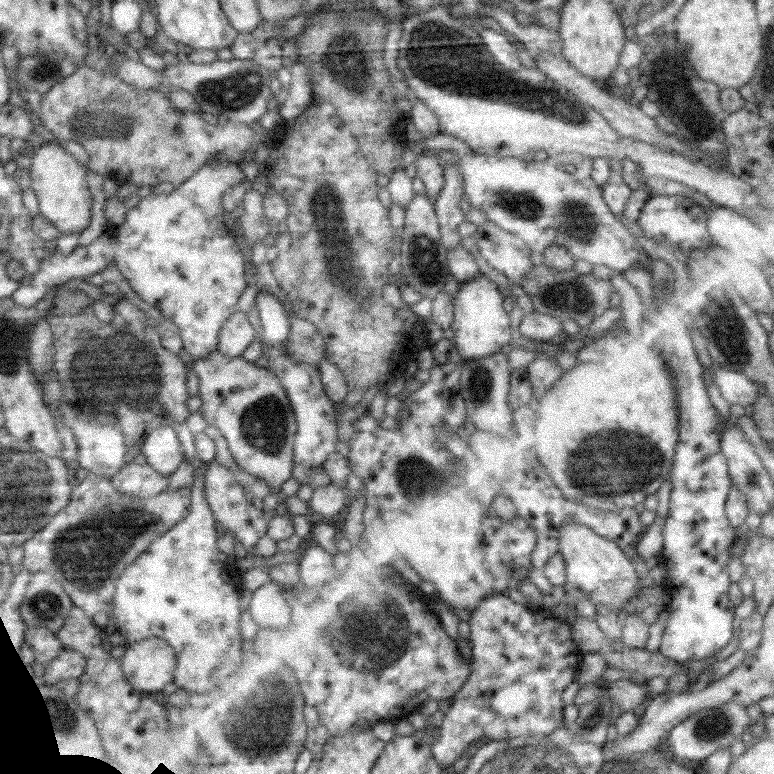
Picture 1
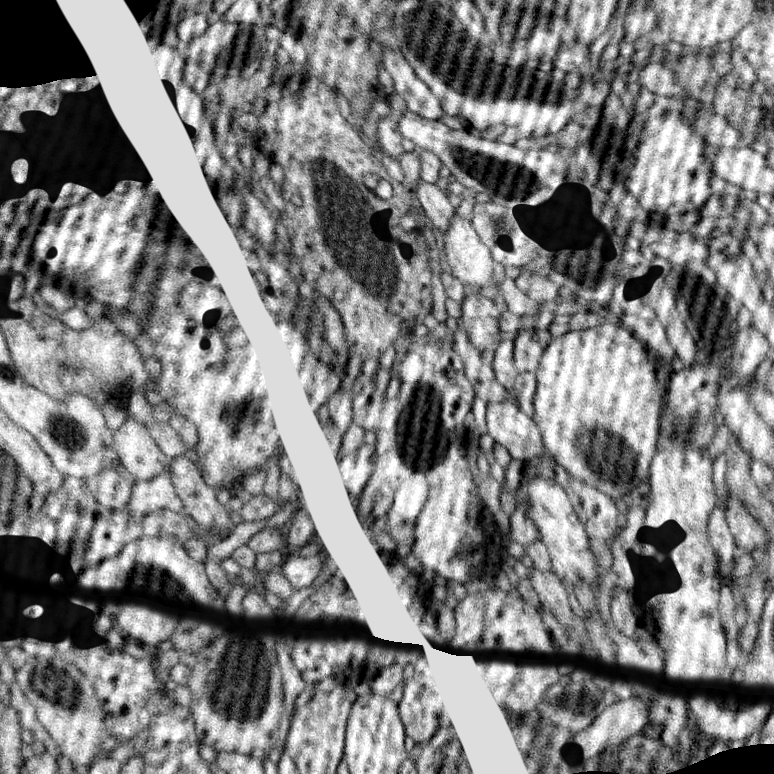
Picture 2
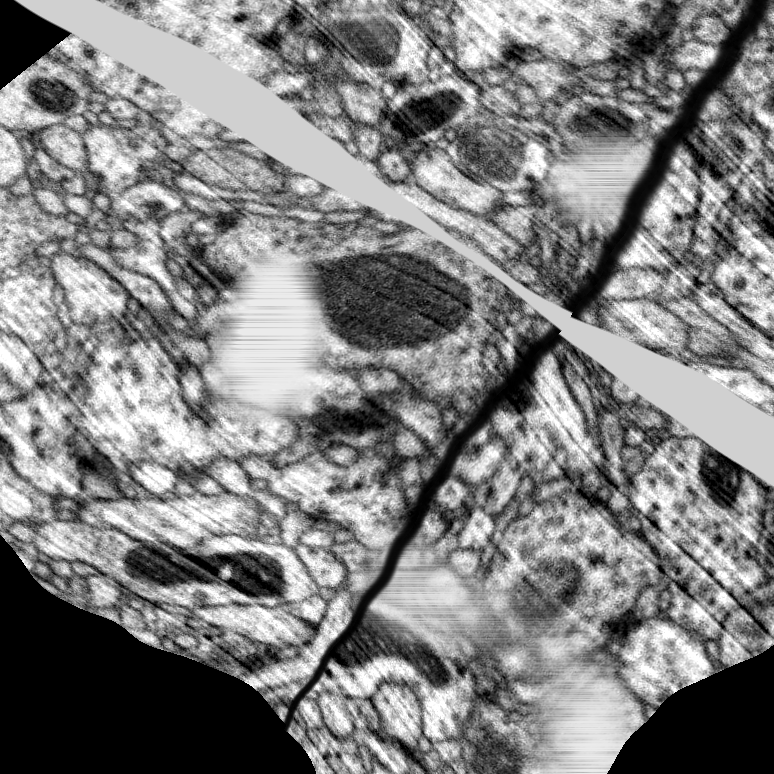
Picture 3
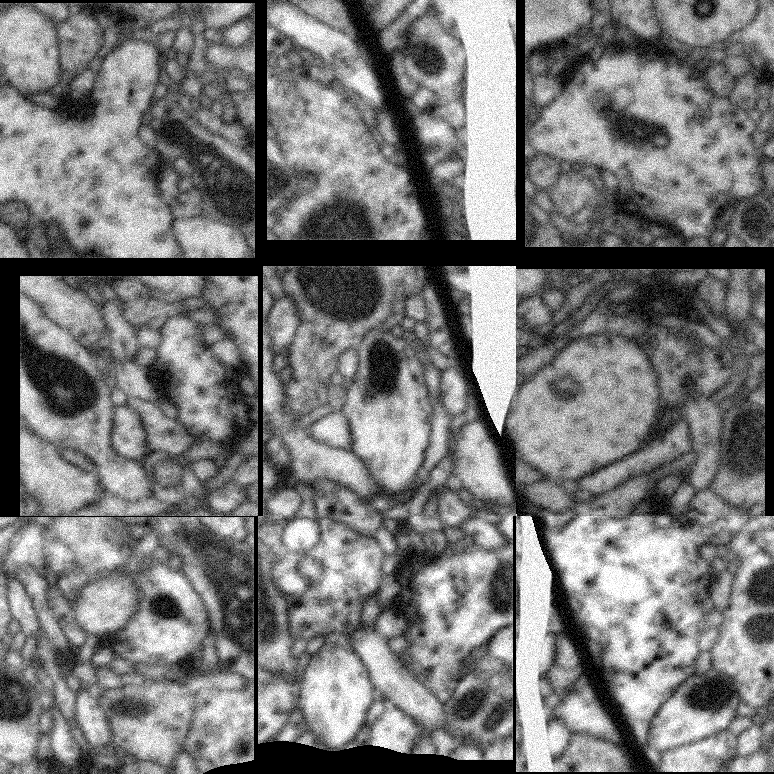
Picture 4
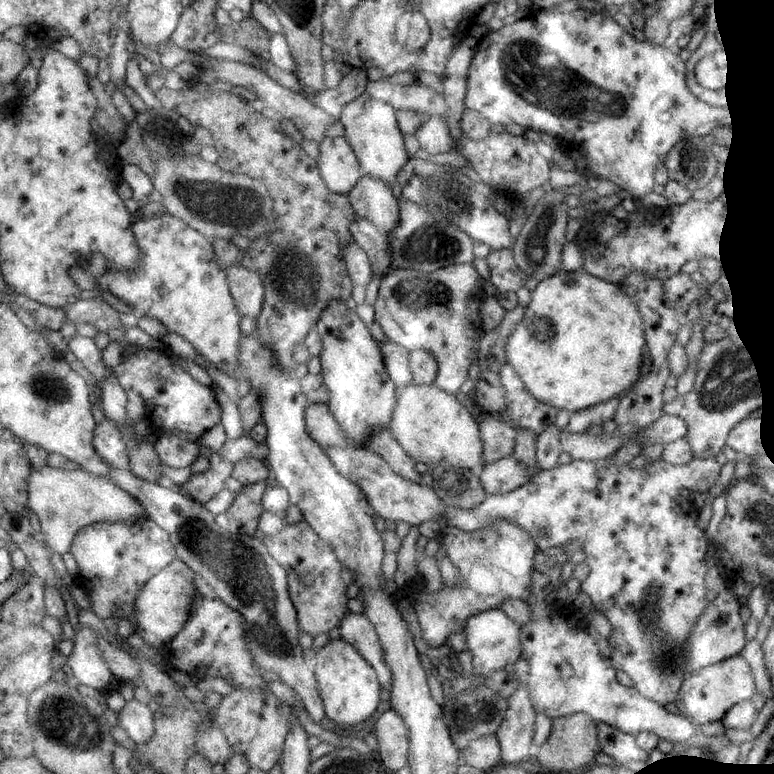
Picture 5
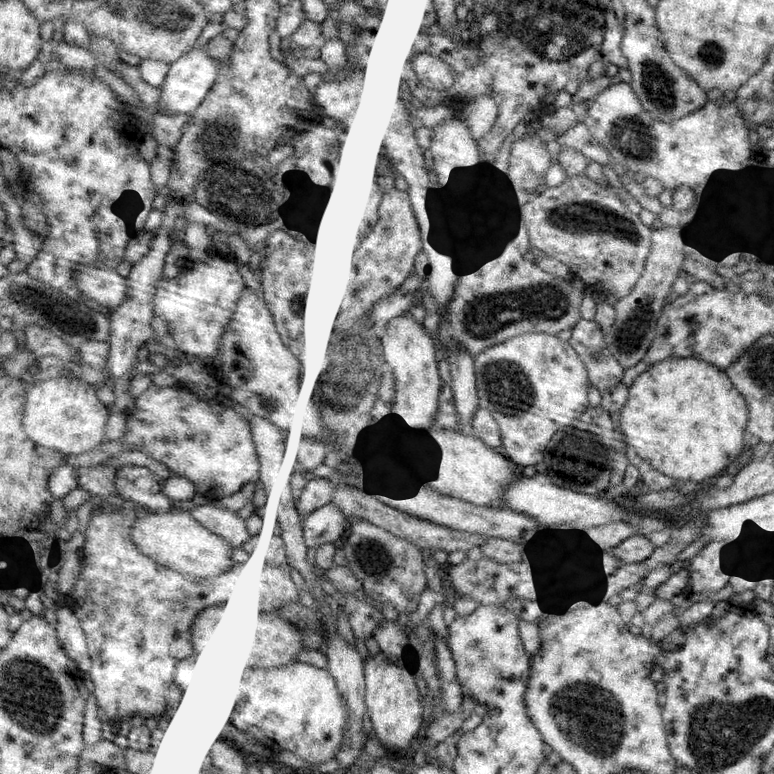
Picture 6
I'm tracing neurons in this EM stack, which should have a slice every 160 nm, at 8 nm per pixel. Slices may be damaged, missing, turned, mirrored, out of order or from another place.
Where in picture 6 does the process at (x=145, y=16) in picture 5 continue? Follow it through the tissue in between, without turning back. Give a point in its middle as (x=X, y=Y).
(x=191, y=76)

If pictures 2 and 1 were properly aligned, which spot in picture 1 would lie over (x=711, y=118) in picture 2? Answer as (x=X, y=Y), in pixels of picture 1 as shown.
(x=721, y=155)

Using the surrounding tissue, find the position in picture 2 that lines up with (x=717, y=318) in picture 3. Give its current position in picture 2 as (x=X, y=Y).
(x=605, y=563)

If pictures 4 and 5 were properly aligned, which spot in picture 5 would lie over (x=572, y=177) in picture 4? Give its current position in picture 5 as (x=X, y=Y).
(x=507, y=143)

